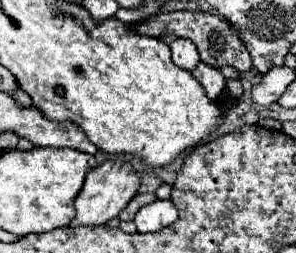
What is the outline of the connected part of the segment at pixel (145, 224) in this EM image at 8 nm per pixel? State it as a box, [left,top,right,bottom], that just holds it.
[134,200,178,232]

